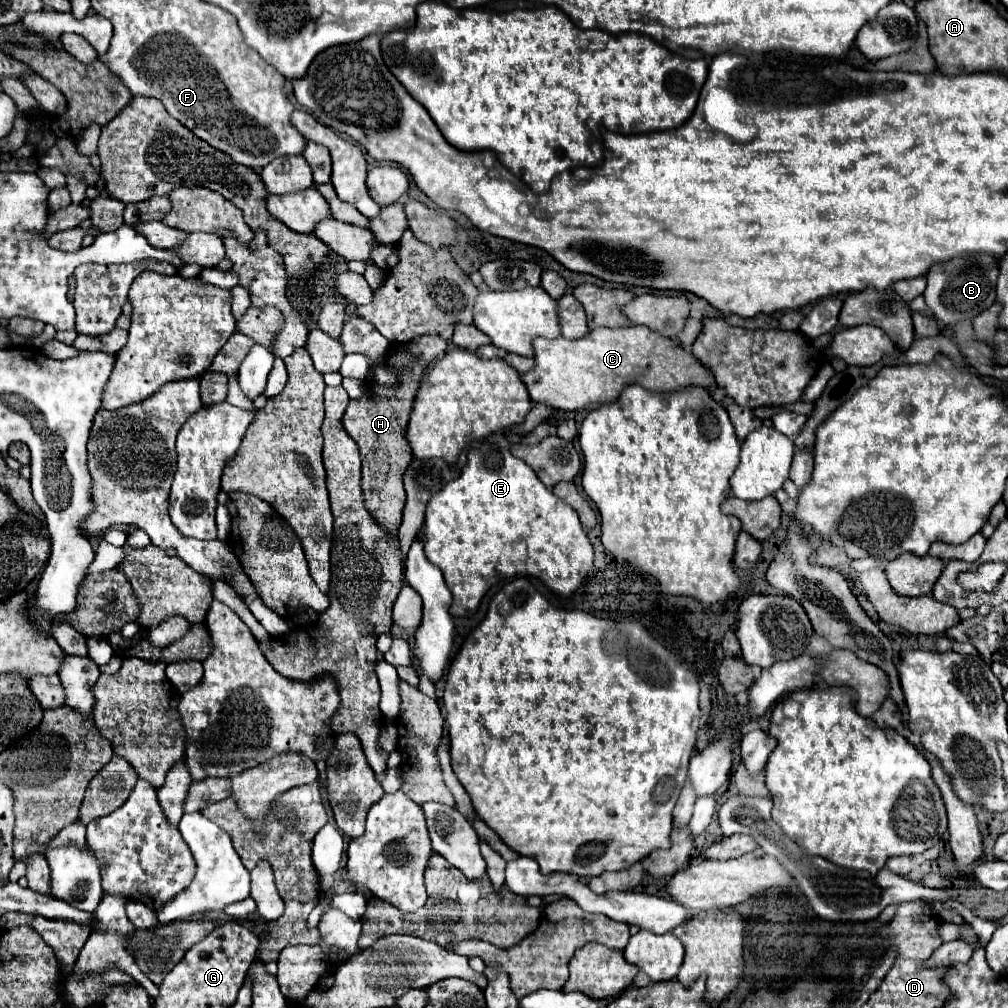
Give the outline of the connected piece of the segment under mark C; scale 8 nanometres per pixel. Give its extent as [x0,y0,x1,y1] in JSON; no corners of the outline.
[522,326,714,410]

